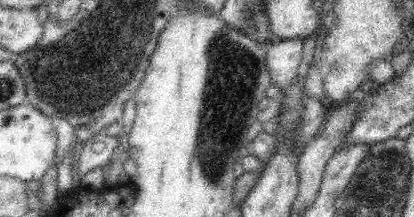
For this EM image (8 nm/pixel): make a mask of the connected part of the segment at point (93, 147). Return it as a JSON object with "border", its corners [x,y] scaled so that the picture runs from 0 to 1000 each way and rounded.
{"border":[[[254,608],[237,613],[196,668],[191,728],[191,797],[205,806],[229,774],[254,765],[266,737],[278,682],[292,664],[292,627],[258,627]]]}

